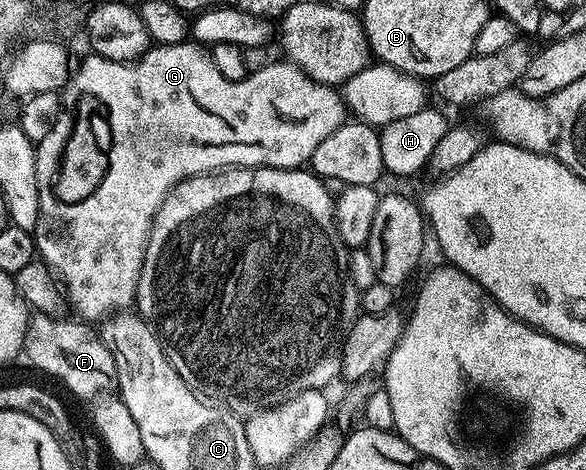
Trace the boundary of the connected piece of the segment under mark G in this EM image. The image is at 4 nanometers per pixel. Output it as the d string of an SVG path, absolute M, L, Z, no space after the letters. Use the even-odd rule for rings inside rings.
M184 41L177 45L152 46L141 59L134 63L114 63L94 53L88 54L88 56L88 59L80 67L78 64L72 80L64 87L63 100L68 108L72 107L73 97L81 97L81 87L85 87L87 91L95 91L95 95L103 95L103 99L107 99L107 107L111 107L111 123L115 127L115 155L111 155L111 175L107 175L107 183L103 183L103 187L99 187L99 191L95 191L95 199L87 199L87 203L83 203L83 207L57 207L55 205L55 201L57 201L55 188L43 191L40 202L41 213L38 214L38 224L33 232L35 246L42 262L53 268L58 278L65 284L70 302L71 299L75 302L76 309L81 313L80 318L85 321L102 320L105 313L114 309L126 308L134 300L143 264L143 254L149 247L151 222L154 221L163 199L176 183L181 183L184 179L191 179L194 175L206 175L233 167L302 168L310 160L313 149L317 149L317 145L321 145L321 141L325 141L325 137L329 137L329 133L333 133L349 119L348 104L334 86L318 83L306 71L301 70L290 61L282 61L283 63L271 61L268 62L265 69L252 71L241 81L228 81L225 77L221 77L217 65L213 65L210 50L194 41Z

